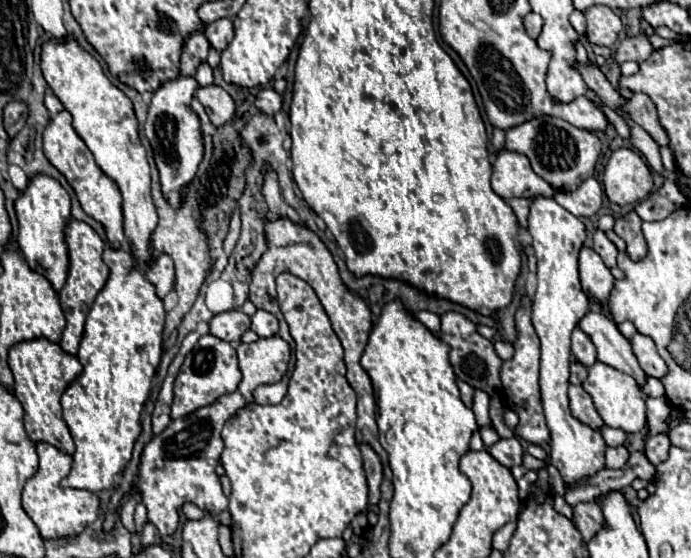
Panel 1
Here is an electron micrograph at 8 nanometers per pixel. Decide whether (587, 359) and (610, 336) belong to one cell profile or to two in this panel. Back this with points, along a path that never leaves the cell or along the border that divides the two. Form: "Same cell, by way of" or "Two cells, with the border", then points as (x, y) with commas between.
Two cells, with the border (578, 326), (594, 342), (597, 349), (597, 360)

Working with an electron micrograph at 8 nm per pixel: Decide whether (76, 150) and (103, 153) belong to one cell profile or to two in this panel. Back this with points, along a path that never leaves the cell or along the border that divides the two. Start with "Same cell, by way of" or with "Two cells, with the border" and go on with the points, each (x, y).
Two cells, with the border (68, 112), (72, 115), (72, 125), (76, 133), (80, 135), (82, 141), (86, 143), (86, 147), (94, 155), (98, 167), (114, 181), (119, 190)

